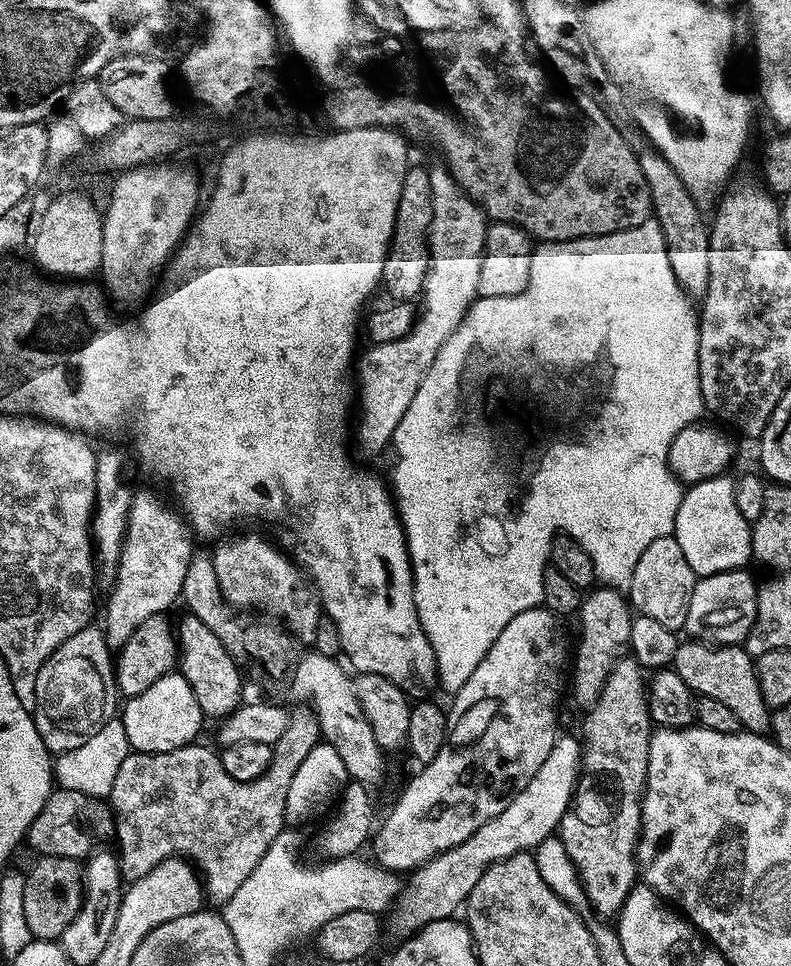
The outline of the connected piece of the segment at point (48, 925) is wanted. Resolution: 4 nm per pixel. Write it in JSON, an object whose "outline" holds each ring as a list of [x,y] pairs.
{"outline":[[[42,856],[27,869],[22,903],[26,925],[33,938],[59,941],[62,930],[74,922],[74,914],[78,914],[83,901],[84,873],[81,861],[65,856]]]}

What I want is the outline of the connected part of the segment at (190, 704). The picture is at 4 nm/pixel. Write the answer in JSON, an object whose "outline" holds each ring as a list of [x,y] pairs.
{"outline":[[[172,671],[154,686],[142,690],[142,694],[129,696],[123,701],[122,719],[128,746],[134,752],[165,752],[178,750],[182,746],[193,743],[200,732],[200,727],[206,724],[206,718],[198,706],[198,698],[194,698],[194,690],[190,690],[190,682],[181,676],[179,671]]]}

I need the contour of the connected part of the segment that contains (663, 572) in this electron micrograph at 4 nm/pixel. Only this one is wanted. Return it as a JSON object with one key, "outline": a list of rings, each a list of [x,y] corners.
{"outline":[[[675,535],[657,538],[642,553],[642,558],[638,558],[638,566],[634,566],[634,578],[630,578],[626,596],[639,615],[654,618],[667,628],[680,630],[686,622],[686,610],[690,610],[690,594],[694,594],[697,579],[696,572],[690,570],[690,562],[686,562],[686,554],[682,554],[682,546],[678,546]]]}

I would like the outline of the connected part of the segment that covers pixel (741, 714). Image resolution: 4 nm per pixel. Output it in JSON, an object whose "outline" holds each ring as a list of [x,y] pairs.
{"outline":[[[688,638],[678,646],[672,668],[677,678],[689,688],[685,688],[689,693],[723,702],[737,716],[741,726],[771,725],[772,713],[764,705],[758,686],[756,661],[743,646],[704,644],[700,640]]]}

